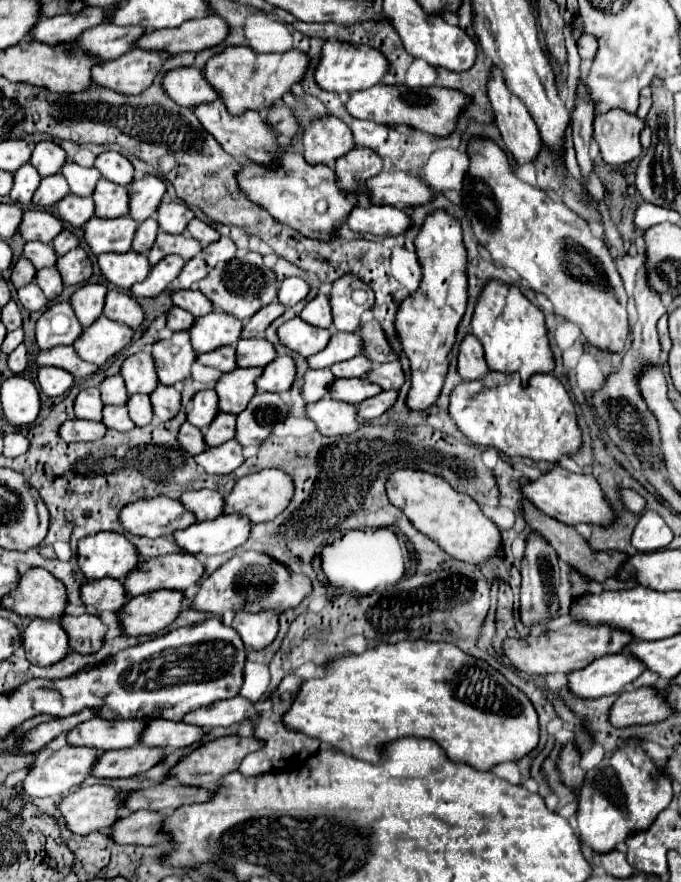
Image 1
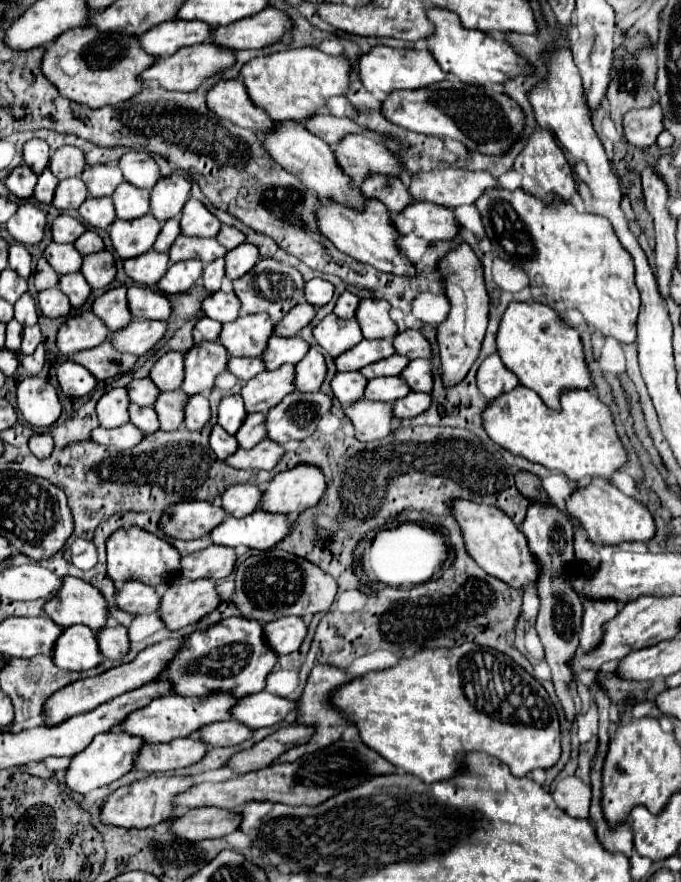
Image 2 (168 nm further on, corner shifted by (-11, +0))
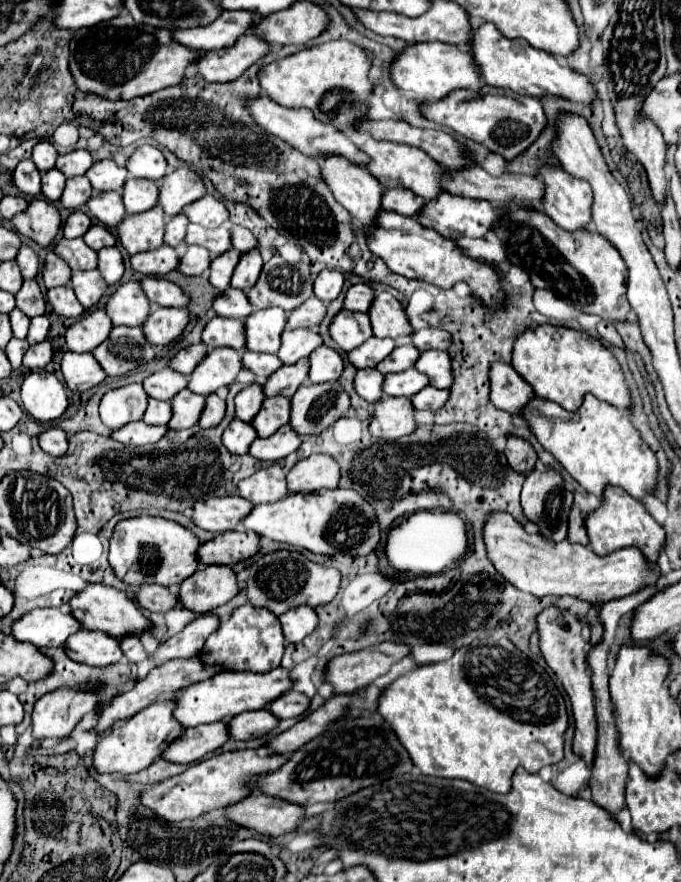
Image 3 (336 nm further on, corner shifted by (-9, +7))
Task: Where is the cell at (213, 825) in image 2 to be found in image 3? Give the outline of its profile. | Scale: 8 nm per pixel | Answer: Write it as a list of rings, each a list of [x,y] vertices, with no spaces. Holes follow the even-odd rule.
[[[251,793],[239,803],[225,807],[223,817],[237,827],[277,837],[289,829],[295,829],[297,821],[305,817],[305,811],[299,805],[289,805],[263,793]]]

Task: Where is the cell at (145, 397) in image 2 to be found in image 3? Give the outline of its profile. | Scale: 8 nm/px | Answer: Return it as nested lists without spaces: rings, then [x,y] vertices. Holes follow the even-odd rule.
[[[171,369],[157,371],[149,377],[145,377],[145,381],[143,381],[145,393],[159,401],[169,401],[173,397],[173,393],[179,393],[185,387],[187,387],[187,377],[177,371],[171,371]]]

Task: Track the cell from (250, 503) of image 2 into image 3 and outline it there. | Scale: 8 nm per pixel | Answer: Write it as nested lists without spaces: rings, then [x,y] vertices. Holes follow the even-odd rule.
[[[273,465],[269,469],[261,469],[255,475],[247,477],[239,483],[239,495],[253,505],[259,503],[275,503],[283,497],[287,497],[287,483],[285,483],[285,471],[279,465]]]

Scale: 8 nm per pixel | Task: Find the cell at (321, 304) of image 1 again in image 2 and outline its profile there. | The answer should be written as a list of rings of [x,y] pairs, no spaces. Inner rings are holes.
[[[345,290],[341,296],[339,296],[339,300],[337,300],[337,306],[335,306],[335,314],[339,316],[339,318],[355,318],[355,308],[359,306],[359,296],[357,294],[353,294],[353,292],[349,292],[349,290]]]

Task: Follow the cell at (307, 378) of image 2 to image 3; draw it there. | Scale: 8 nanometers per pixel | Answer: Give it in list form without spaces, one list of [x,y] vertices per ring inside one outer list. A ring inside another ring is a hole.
[[[319,345],[311,355],[309,355],[309,381],[311,383],[325,383],[325,381],[337,381],[341,371],[343,371],[343,359],[341,355],[327,347]]]

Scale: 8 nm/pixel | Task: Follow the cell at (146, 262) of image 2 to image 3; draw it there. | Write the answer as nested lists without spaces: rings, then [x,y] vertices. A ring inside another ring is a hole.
[[[161,245],[157,249],[133,255],[131,267],[137,273],[143,273],[147,277],[163,277],[177,267],[177,261],[179,261],[179,257],[177,257],[175,249],[169,245]]]

